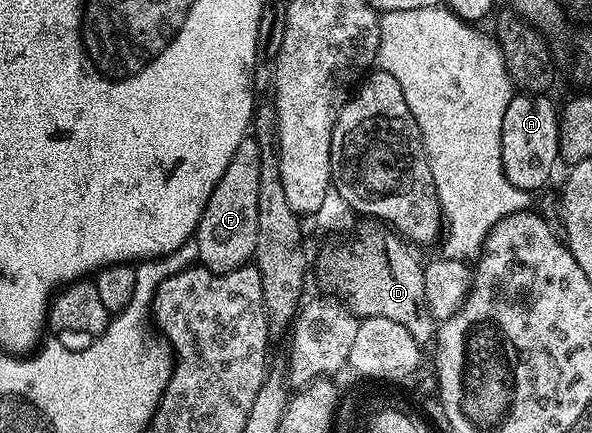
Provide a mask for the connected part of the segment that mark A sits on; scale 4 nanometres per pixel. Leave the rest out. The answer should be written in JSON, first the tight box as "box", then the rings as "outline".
{"box":[500,92,560,192],"outline":[[[529,92],[515,93],[514,98],[508,104],[508,112],[504,112],[504,128],[500,136],[502,145],[502,163],[504,164],[504,176],[521,190],[537,192],[546,181],[554,174],[554,165],[559,165],[558,152],[558,123],[560,121],[559,107],[554,107],[554,102],[545,93],[532,94]]]}

